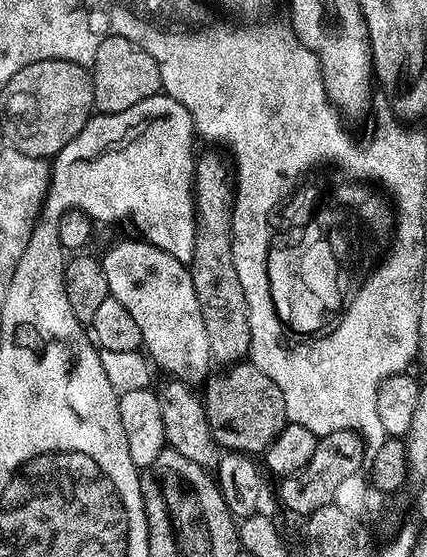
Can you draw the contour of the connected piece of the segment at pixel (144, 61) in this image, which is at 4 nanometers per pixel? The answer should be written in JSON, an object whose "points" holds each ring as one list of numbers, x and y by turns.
{"points":[[103,37,93,51,91,66,93,107,98,114,126,111,148,97,162,92,159,67,147,51,122,37]]}

